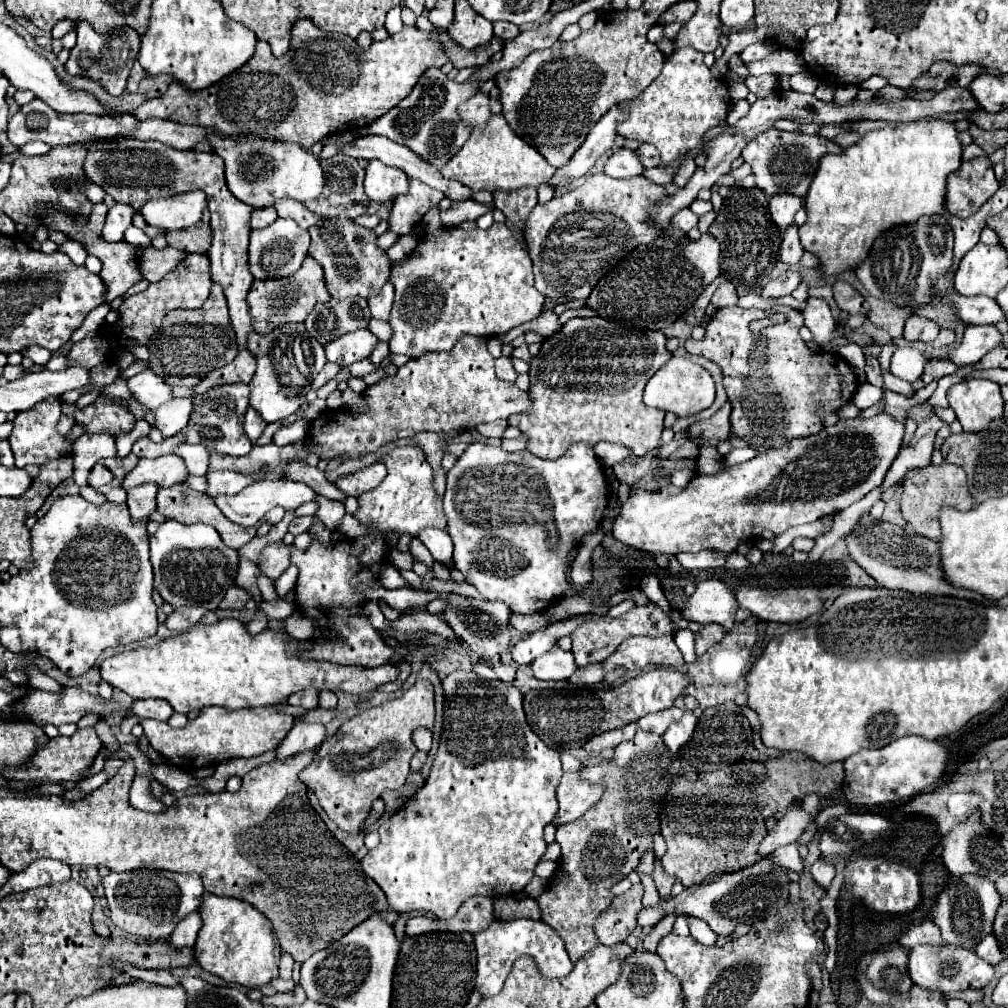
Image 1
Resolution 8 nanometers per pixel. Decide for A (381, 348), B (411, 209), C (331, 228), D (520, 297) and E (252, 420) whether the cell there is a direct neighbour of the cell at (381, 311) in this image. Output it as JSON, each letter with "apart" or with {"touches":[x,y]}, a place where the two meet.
{"A":"apart","B":"apart","C":{"touches":[379,291]},"D":{"touches":[394,293]},"E":"apart"}

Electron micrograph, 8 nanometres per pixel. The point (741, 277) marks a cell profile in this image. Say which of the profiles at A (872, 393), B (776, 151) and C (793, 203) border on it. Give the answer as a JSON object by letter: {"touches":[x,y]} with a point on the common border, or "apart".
{"A":"apart","B":{"touches":[763,190]},"C":{"touches":[771,216]}}

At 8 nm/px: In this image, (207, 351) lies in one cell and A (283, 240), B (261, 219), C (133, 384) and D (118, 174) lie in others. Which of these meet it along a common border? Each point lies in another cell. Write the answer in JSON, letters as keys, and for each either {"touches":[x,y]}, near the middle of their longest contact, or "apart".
{"A":"apart","B":"apart","C":{"touches":[160,376]},"D":{"touches":[228,313]}}

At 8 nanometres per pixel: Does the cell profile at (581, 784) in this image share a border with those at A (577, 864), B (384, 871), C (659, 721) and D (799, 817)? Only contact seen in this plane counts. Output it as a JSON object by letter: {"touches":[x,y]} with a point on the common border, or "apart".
{"A":{"touches":[590,806]},"B":{"touches":[556,797]},"C":"apart","D":"apart"}

